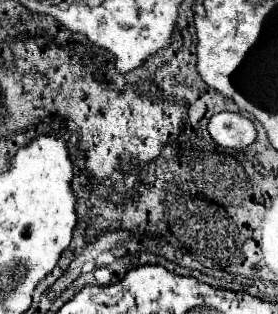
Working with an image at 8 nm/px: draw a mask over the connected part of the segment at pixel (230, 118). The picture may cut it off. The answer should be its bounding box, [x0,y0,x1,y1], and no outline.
[208,112,256,148]

